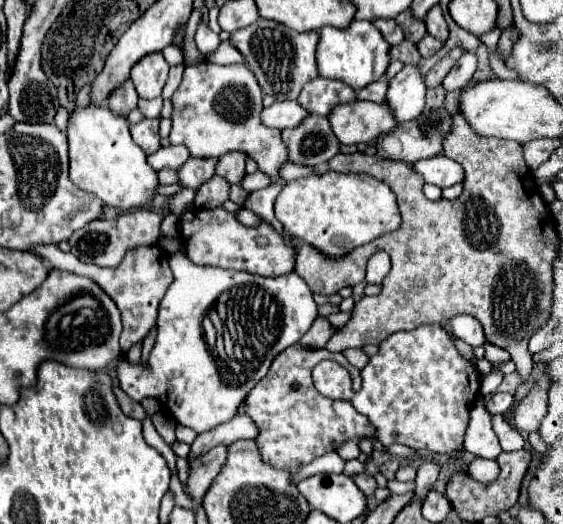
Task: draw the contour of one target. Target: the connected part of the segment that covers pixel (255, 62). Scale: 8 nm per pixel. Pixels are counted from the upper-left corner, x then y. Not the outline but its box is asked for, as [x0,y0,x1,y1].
[229,18,319,100]

